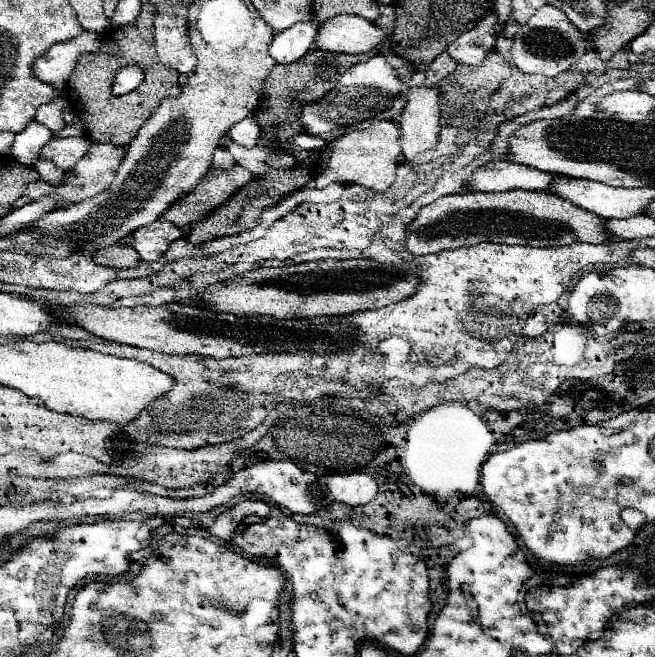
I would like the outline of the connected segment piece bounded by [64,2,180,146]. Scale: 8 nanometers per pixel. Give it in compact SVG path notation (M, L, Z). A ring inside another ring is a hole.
M144 4L142 12L138 16L138 22L126 24L122 28L112 28L100 36L102 46L96 52L82 54L78 58L76 70L72 72L68 80L66 98L70 102L70 108L78 114L80 120L86 124L86 132L90 142L116 142L118 146L128 146L130 140L138 134L142 124L152 116L154 106L160 104L162 98L168 94L178 94L178 74L174 68L168 68L160 62L156 48L154 48L154 18L156 18L156 6ZM126 64L138 64L144 68L144 82L136 90L114 96L112 94L112 80L118 68Z

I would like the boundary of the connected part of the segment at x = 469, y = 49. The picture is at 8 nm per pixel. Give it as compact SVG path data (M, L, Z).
M472 28L472 30L464 32L458 40L454 40L446 48L446 52L450 52L450 56L454 56L456 62L476 66L484 60L486 52L490 52L494 48L494 42L496 42L494 30Z

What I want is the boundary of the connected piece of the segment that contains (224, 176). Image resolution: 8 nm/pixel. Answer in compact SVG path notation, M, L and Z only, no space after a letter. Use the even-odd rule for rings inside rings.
M232 166L230 170L216 170L212 168L202 182L182 198L178 198L164 214L168 222L174 222L176 226L186 226L190 222L202 220L204 214L218 208L222 202L226 202L242 184L252 180L254 174L250 174L242 166Z

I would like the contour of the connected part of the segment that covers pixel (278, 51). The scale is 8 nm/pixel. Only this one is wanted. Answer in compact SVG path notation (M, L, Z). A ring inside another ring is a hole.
M298 22L278 34L274 34L272 42L270 42L270 56L278 62L278 64L292 64L298 58L302 58L308 50L310 44L314 42L316 36L316 24L312 22Z

